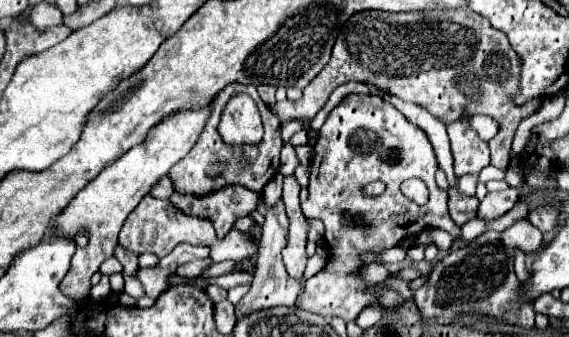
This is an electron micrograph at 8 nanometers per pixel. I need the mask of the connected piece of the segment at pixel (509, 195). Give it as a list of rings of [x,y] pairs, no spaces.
[[[505,189],[505,191],[493,191],[487,193],[485,199],[479,205],[479,215],[485,219],[497,219],[501,215],[505,215],[519,199],[517,189]]]

